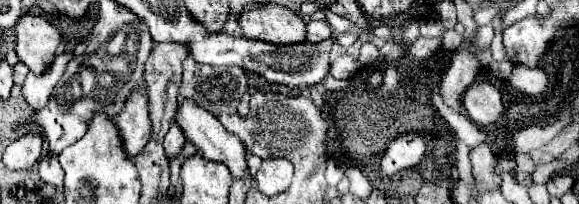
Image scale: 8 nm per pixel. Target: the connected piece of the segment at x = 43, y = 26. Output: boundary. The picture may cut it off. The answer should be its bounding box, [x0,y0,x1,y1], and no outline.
[16,16,60,74]

